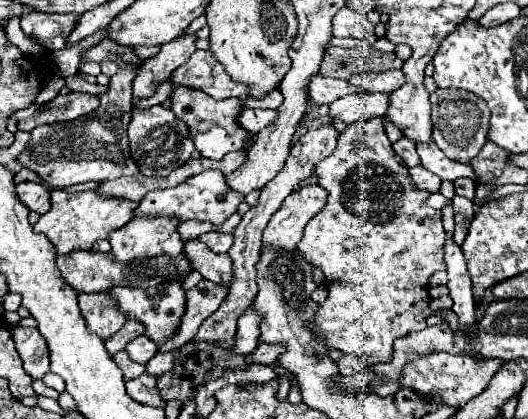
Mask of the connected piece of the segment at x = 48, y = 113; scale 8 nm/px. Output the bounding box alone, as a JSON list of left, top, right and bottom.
[19,92,99,130]

